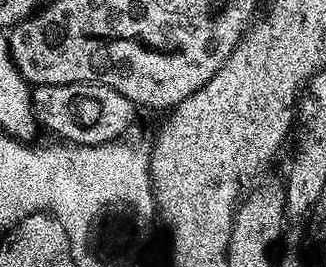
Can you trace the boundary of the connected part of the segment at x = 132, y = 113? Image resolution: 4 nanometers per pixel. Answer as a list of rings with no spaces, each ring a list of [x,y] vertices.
[[[79,82],[78,84],[54,84],[53,86],[32,86],[32,111],[36,113],[36,121],[44,126],[57,139],[68,144],[78,146],[97,146],[107,142],[123,139],[124,134],[132,126],[138,114],[137,107],[132,105],[126,96],[114,92],[114,88],[106,88],[102,84],[93,82]]]

